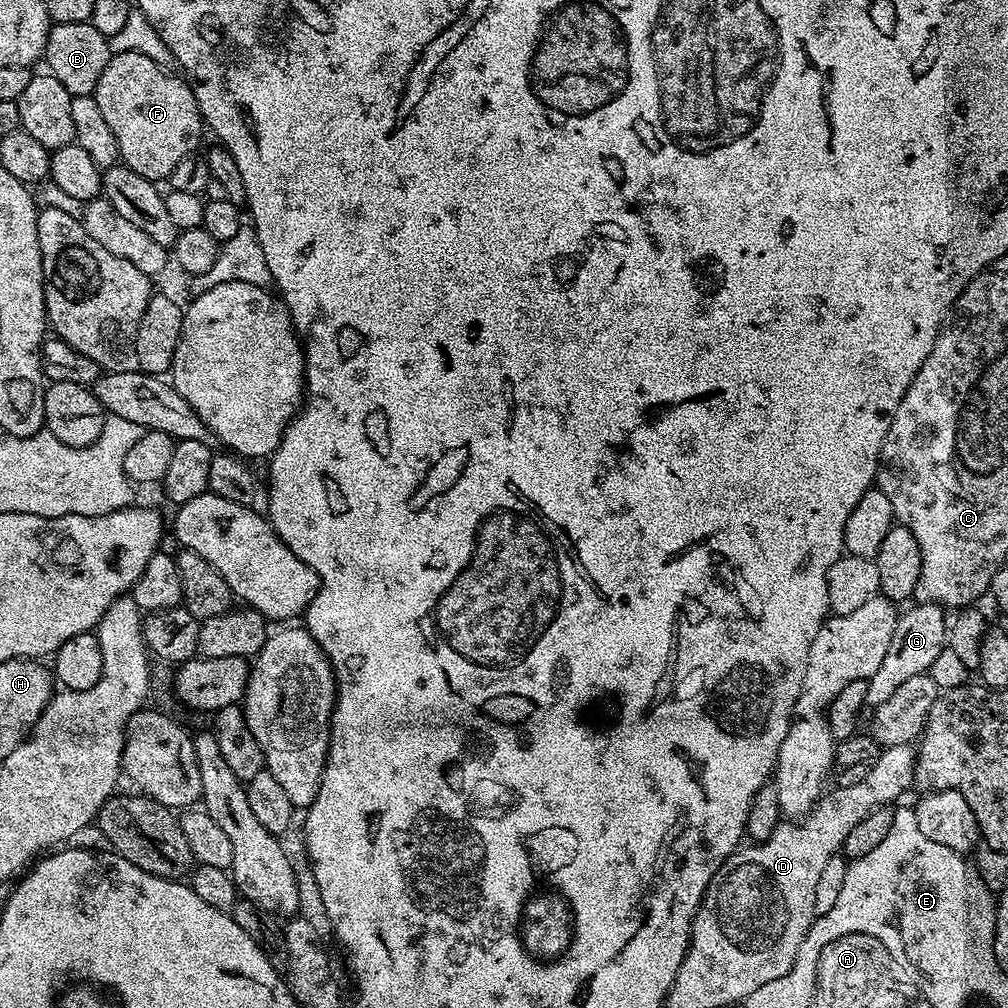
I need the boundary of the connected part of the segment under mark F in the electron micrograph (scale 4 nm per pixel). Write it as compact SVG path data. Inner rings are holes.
M118 52L102 70L94 93L102 118L117 139L123 167L153 182L167 181L174 166L199 149L200 135L206 132L191 84L172 75L176 74L159 68L146 54Z

